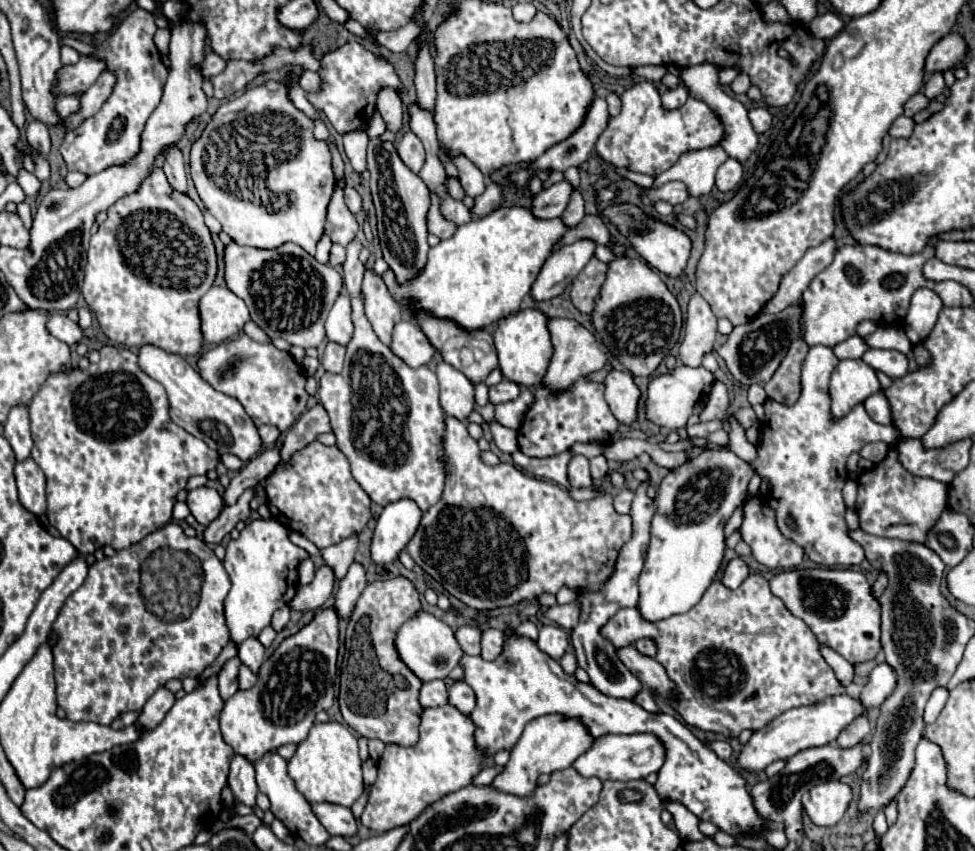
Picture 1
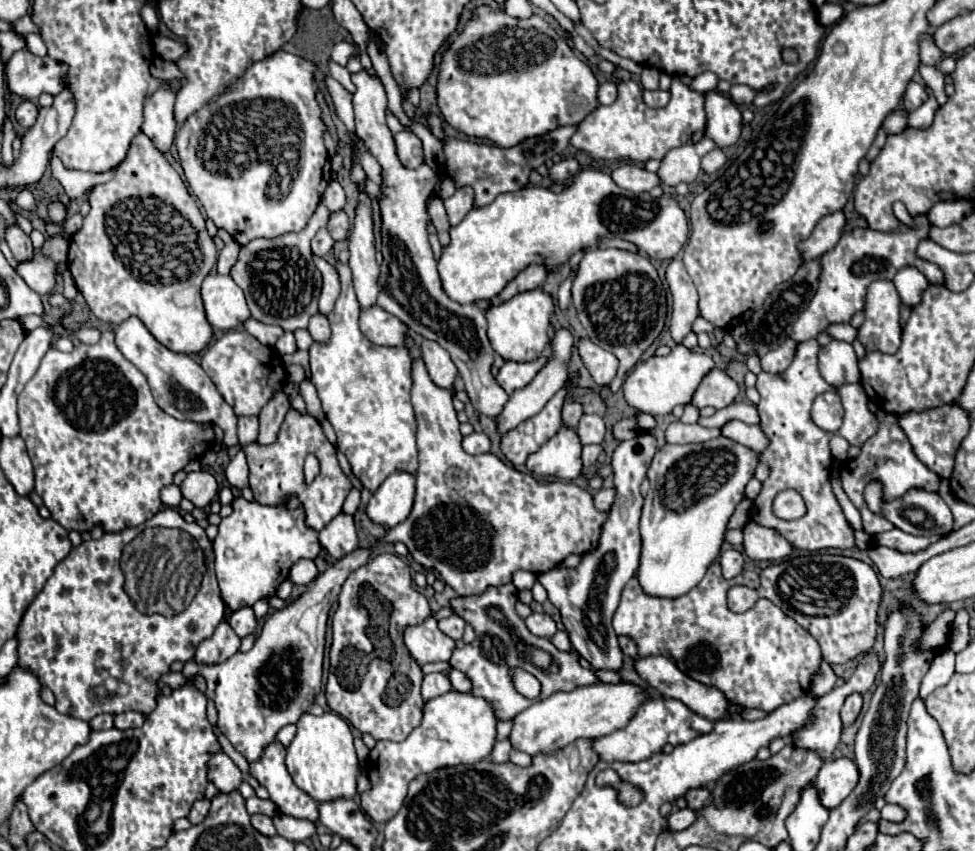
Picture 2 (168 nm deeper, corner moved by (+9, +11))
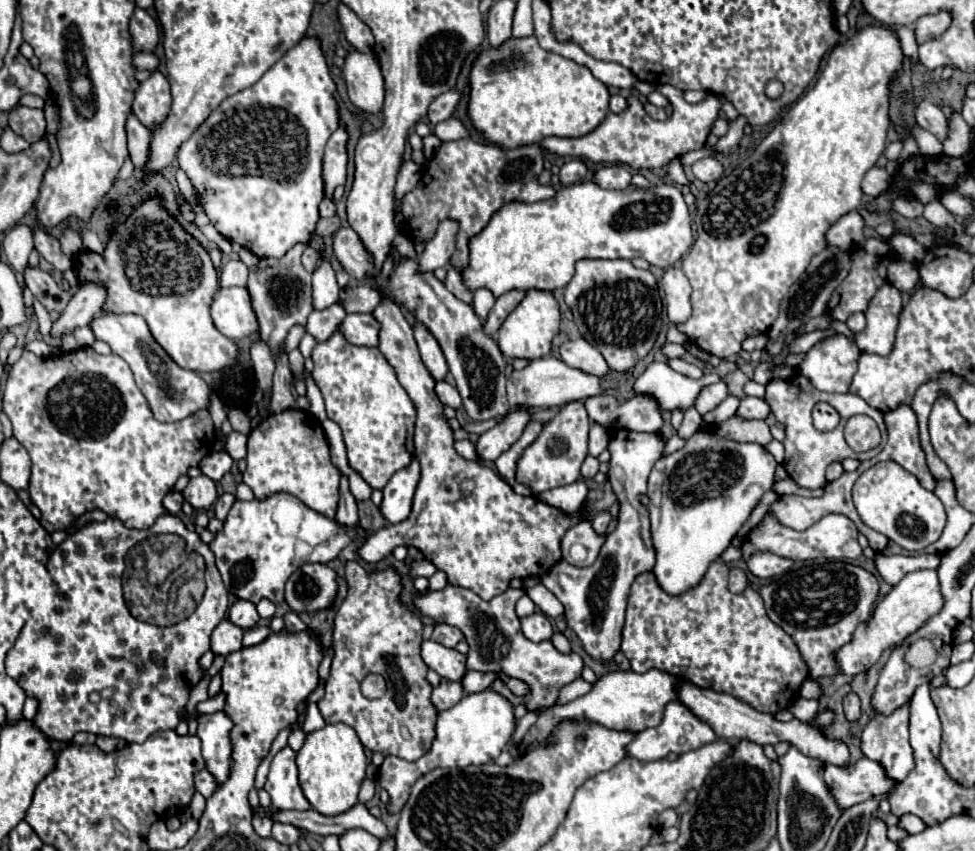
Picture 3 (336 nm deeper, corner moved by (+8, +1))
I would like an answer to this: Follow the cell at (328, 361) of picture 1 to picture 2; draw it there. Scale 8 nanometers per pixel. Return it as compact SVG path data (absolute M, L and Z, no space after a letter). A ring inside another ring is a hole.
M320 312L314 314L314 316L310 318L308 332L312 334L312 338L314 338L316 342L322 342L322 344L328 342L328 338L330 338L330 324L328 324L328 318L322 316Z

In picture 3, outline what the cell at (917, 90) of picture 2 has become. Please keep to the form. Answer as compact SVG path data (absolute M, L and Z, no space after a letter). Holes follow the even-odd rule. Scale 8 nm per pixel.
M921 100L919 106L915 108L915 120L925 130L931 130L931 134L935 134L939 140L945 140L947 118L945 118L945 114L941 112L939 106L935 106L929 100Z

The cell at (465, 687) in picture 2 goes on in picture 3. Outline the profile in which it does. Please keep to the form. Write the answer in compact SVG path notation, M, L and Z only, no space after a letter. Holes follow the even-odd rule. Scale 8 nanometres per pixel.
M467 672L461 678L461 686L467 694L475 694L475 692L483 692L487 690L487 686L491 684L491 674L479 674L479 672Z

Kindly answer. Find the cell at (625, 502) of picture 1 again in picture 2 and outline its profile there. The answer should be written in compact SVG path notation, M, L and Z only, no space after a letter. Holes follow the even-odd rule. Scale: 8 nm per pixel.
M600 488L596 494L594 494L594 506L600 510L600 512L608 512L610 506L614 502L614 490L606 490L606 488Z

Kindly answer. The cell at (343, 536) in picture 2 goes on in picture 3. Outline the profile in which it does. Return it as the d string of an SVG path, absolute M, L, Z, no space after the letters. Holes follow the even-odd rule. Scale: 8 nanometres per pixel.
M344 475L341 476L341 500L339 500L335 520L337 520L339 526L347 526L347 528L355 528L359 524L359 520L357 520L357 502L349 494L349 481Z

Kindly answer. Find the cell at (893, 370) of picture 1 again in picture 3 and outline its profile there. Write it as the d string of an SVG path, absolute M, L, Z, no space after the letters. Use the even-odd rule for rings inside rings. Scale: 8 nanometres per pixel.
M883 284L871 298L865 312L867 326L855 334L855 344L861 352L887 356L895 344L895 332L901 314L901 294L891 284Z

